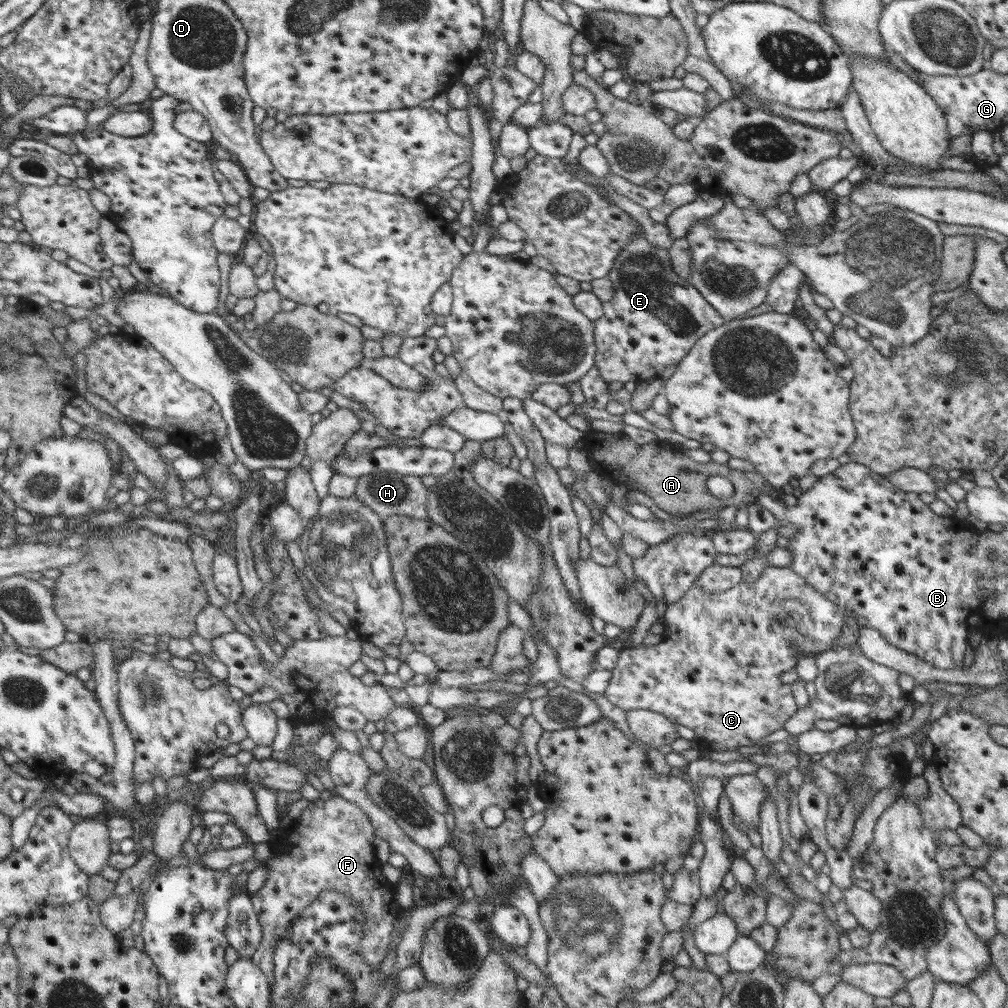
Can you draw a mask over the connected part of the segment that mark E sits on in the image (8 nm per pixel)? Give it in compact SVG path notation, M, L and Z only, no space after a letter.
M637 226L637 229L637 234L631 236L633 240L629 240L621 248L606 276L614 286L611 304L604 304L603 316L593 322L594 344L597 348L595 365L607 383L654 380L668 366L677 365L706 332L726 323L700 291L688 281L692 274L693 253L687 238L682 235L669 250L663 250L646 240L641 226Z

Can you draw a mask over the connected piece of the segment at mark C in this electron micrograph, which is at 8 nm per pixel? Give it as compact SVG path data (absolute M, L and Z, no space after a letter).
M768 565L758 575L754 583L746 583L744 579L740 579L736 585L726 589L724 592L710 592L708 594L708 592L702 592L694 583L680 600L676 601L675 604L666 606L663 620L664 631L660 644L646 646L641 643L637 648L633 648L632 646L630 649L623 649L619 652L618 663L611 671L611 680L603 696L625 712L628 710L637 710L638 708L658 712L666 716L666 719L670 720L673 724L677 723L692 729L696 733L694 741L702 744L706 748L706 751L709 751L712 743L720 744L720 750L737 750L739 746L756 745L762 738L769 736L777 730L784 729L786 721L797 713L799 709L794 701L790 685L781 682L781 675L784 672L795 671L797 663L803 655L815 659L819 653L831 650L834 640L842 634L842 626L844 626L846 618L840 613L839 605L836 605L834 601L828 600L826 596L808 585L802 576L796 573L792 567Z

